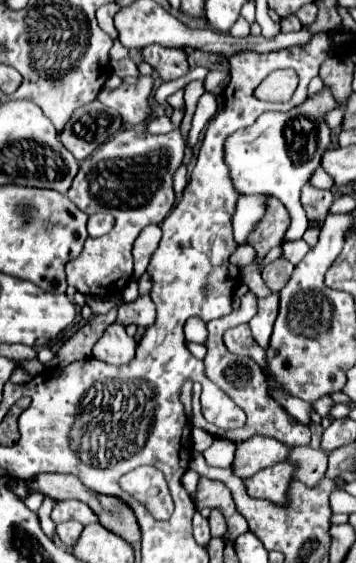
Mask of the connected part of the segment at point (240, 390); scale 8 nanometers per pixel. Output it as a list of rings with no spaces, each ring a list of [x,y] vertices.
[[[248,291],[244,297],[242,297],[242,305],[238,311],[232,311],[228,317],[220,317],[220,319],[214,319],[208,323],[208,331],[210,331],[210,337],[208,337],[208,355],[204,359],[204,365],[206,365],[206,373],[208,373],[208,379],[212,383],[216,383],[222,391],[226,391],[226,395],[246,413],[246,423],[244,427],[240,429],[230,429],[230,431],[218,431],[214,425],[208,425],[200,413],[200,385],[194,385],[194,391],[192,391],[192,425],[194,427],[200,427],[204,431],[208,431],[210,435],[220,435],[222,439],[228,439],[232,443],[242,443],[254,435],[264,435],[264,437],[272,437],[272,439],[278,439],[280,443],[288,445],[288,447],[300,447],[300,445],[308,445],[310,443],[310,429],[306,425],[298,425],[298,421],[292,421],[292,417],[288,417],[286,409],[282,409],[268,393],[268,383],[266,383],[266,375],[264,371],[260,369],[260,365],[256,361],[252,361],[250,357],[238,357],[238,355],[232,355],[222,337],[226,333],[228,328],[236,327],[243,323],[248,323],[254,315],[256,315],[256,301],[258,297]]]

